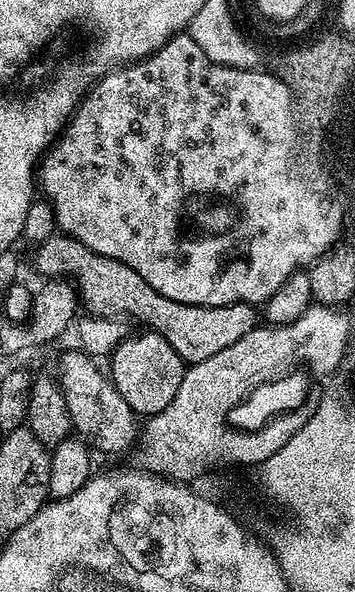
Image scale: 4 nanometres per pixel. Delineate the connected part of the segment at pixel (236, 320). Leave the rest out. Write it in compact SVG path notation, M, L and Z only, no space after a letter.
M53 233L46 242L39 244L37 251L40 252L36 259L40 262L40 271L44 277L71 277L79 302L83 310L84 307L88 310L85 312L89 316L133 315L138 322L145 323L145 328L164 337L174 347L178 357L184 359L185 364L201 363L206 361L206 357L214 357L214 353L222 353L222 349L234 345L234 341L242 341L242 337L246 337L246 333L258 325L258 311L253 304L231 303L221 307L203 307L170 301L170 297L162 297L162 293L146 285L146 281L142 281L134 269L94 253L71 235Z

